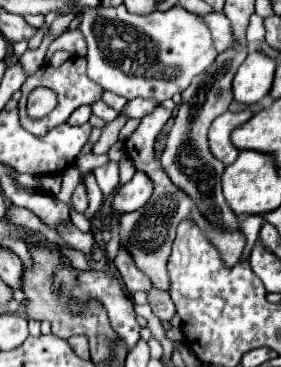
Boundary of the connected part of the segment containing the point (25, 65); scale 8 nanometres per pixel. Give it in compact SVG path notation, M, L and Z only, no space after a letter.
M45 36L43 38L43 42L41 42L41 46L37 48L37 50L27 50L17 62L21 64L21 68L23 68L23 72L27 74L27 76L31 76L31 74L35 74L41 66L43 66L43 58L45 58L45 52L47 52L47 46L53 42L53 38L49 38L49 36Z

